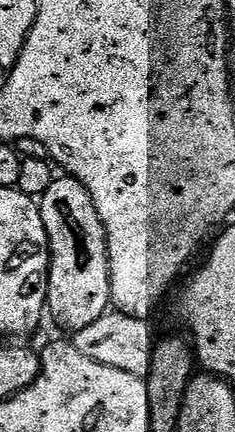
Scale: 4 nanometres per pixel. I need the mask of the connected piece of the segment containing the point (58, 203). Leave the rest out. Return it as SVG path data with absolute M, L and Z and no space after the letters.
M57 176L38 199L41 220L51 245L51 271L47 274L46 313L63 330L89 328L111 306L111 269L105 224L97 216L93 196L76 178Z

